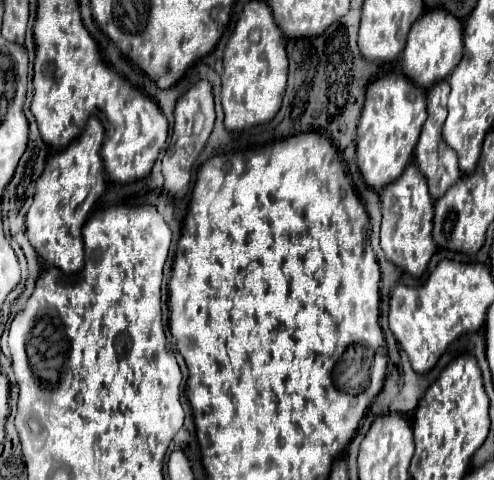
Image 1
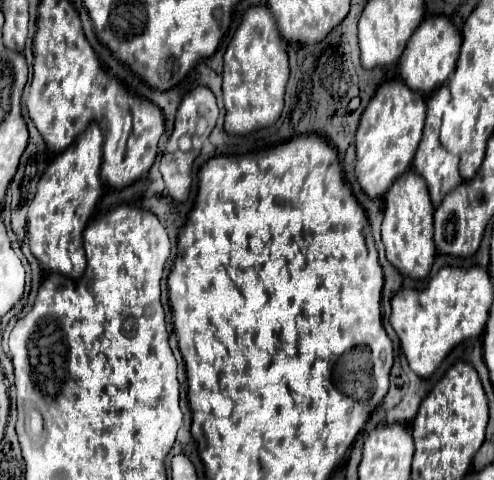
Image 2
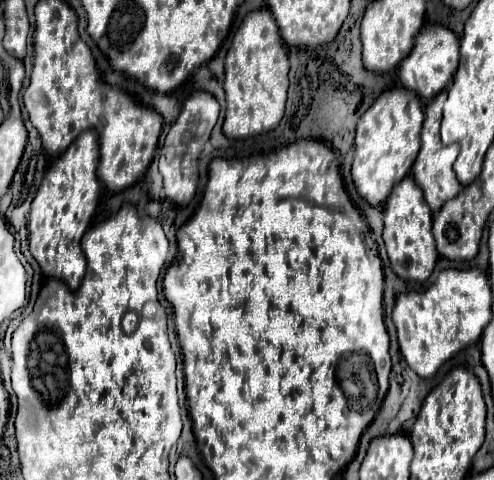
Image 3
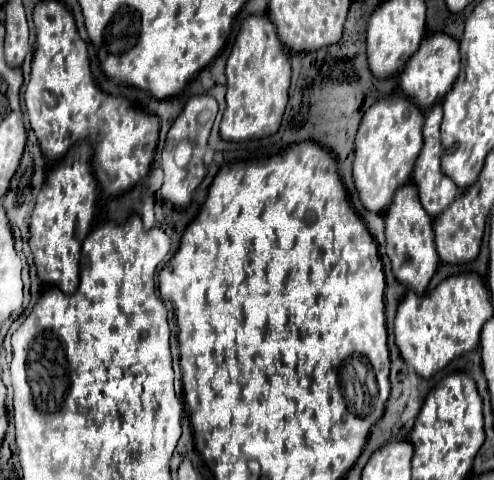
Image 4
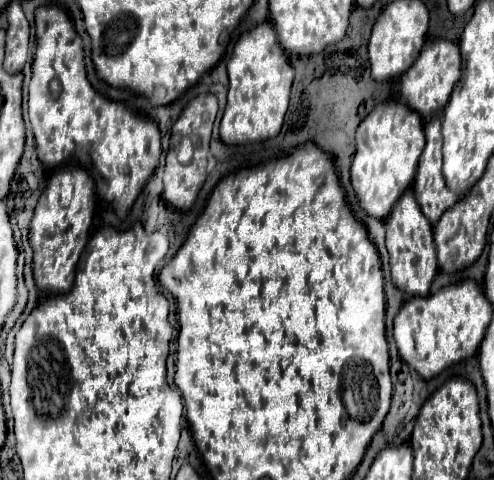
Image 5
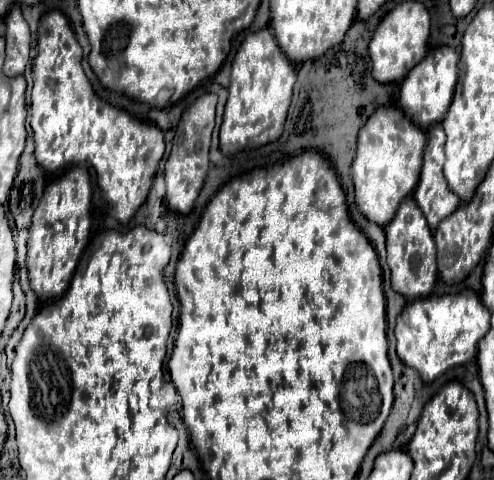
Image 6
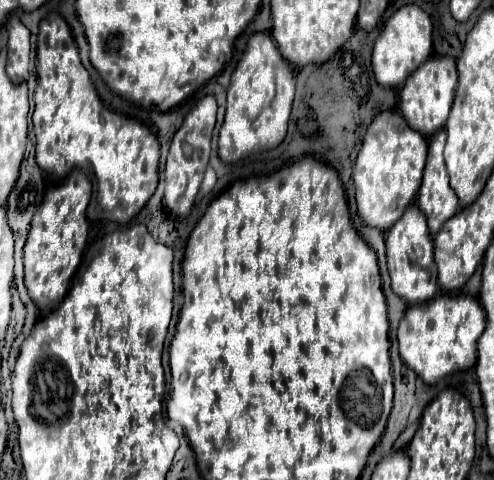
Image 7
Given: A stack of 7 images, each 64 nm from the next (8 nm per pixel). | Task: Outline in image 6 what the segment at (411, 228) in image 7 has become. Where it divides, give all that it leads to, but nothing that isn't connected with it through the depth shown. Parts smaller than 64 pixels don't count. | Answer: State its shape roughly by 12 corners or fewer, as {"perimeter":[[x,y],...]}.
{"perimeter":[[412,196],[384,226],[392,290],[438,282],[432,232]]}

